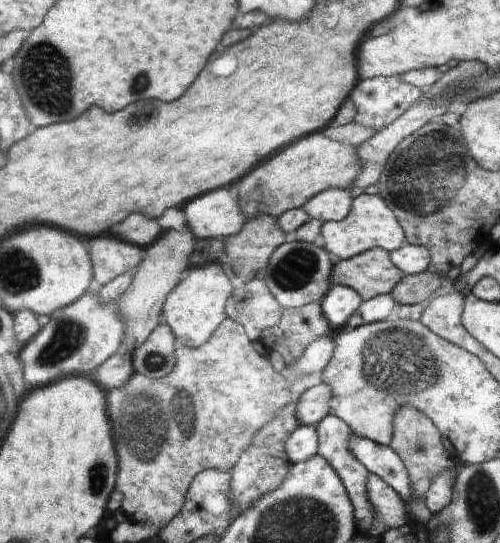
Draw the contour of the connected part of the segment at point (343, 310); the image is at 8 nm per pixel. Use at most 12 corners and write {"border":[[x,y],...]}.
{"border":[[333,285],[320,303],[332,326],[344,326],[362,298],[356,290]]}

